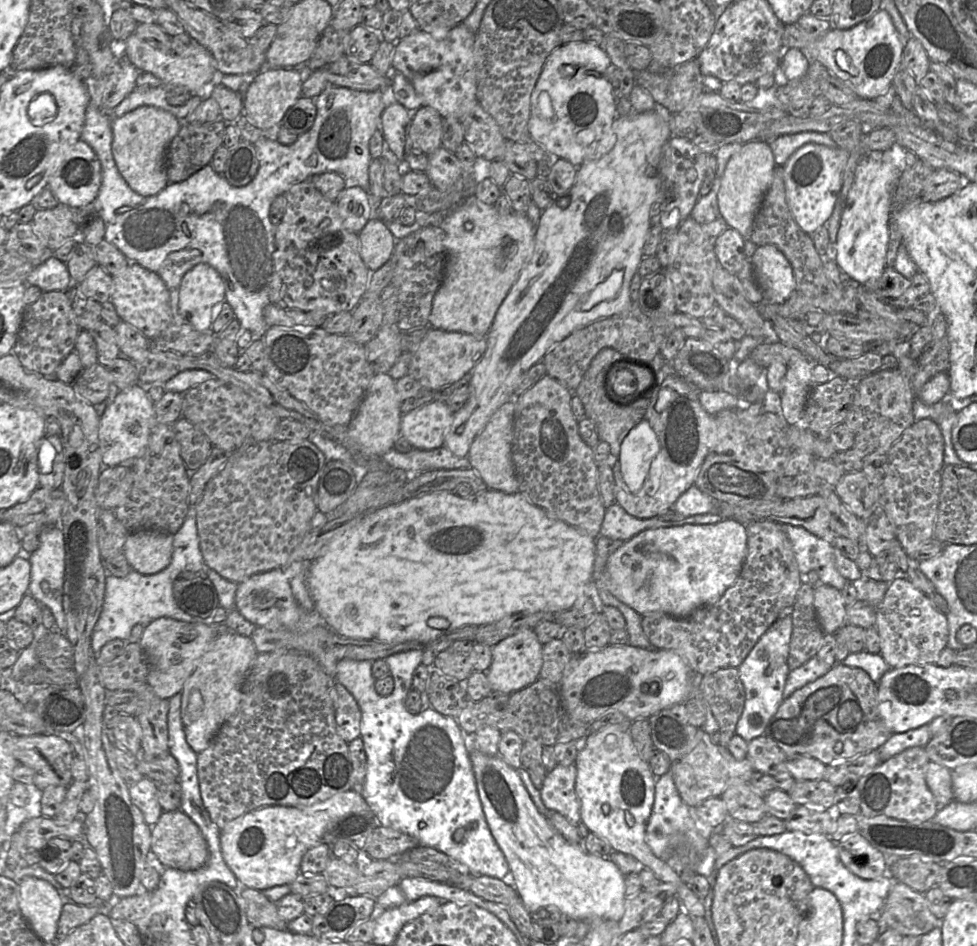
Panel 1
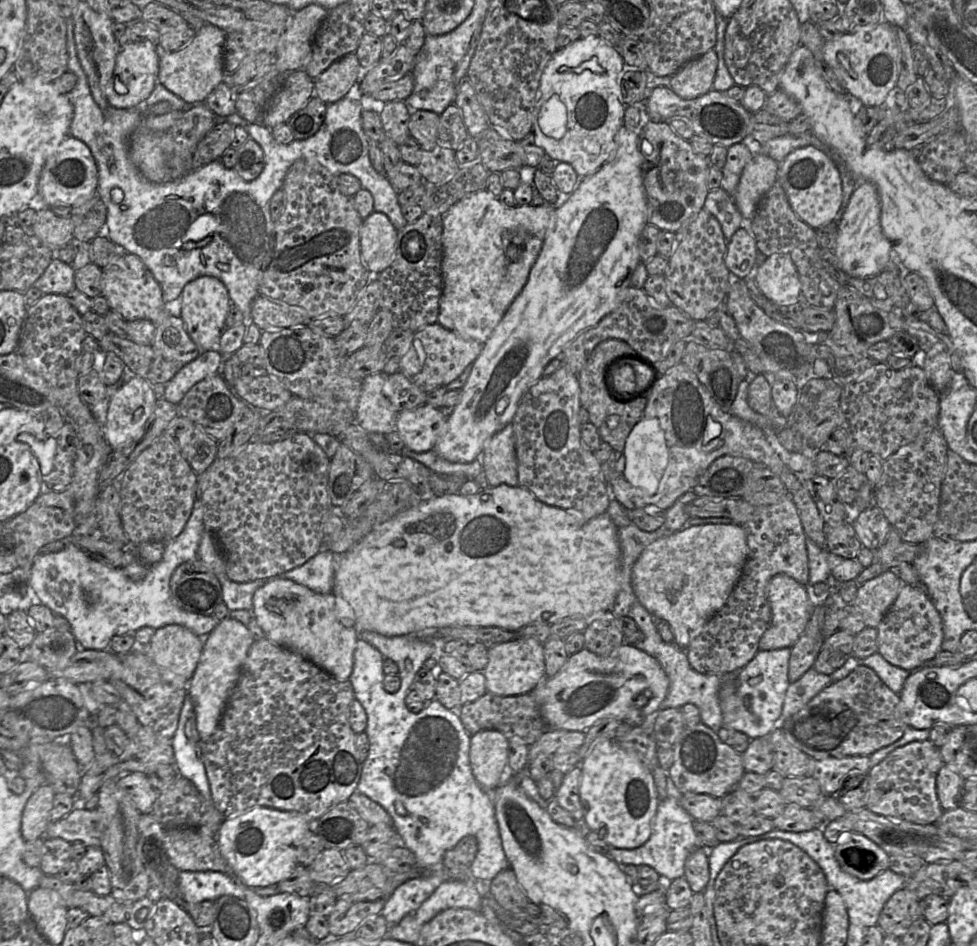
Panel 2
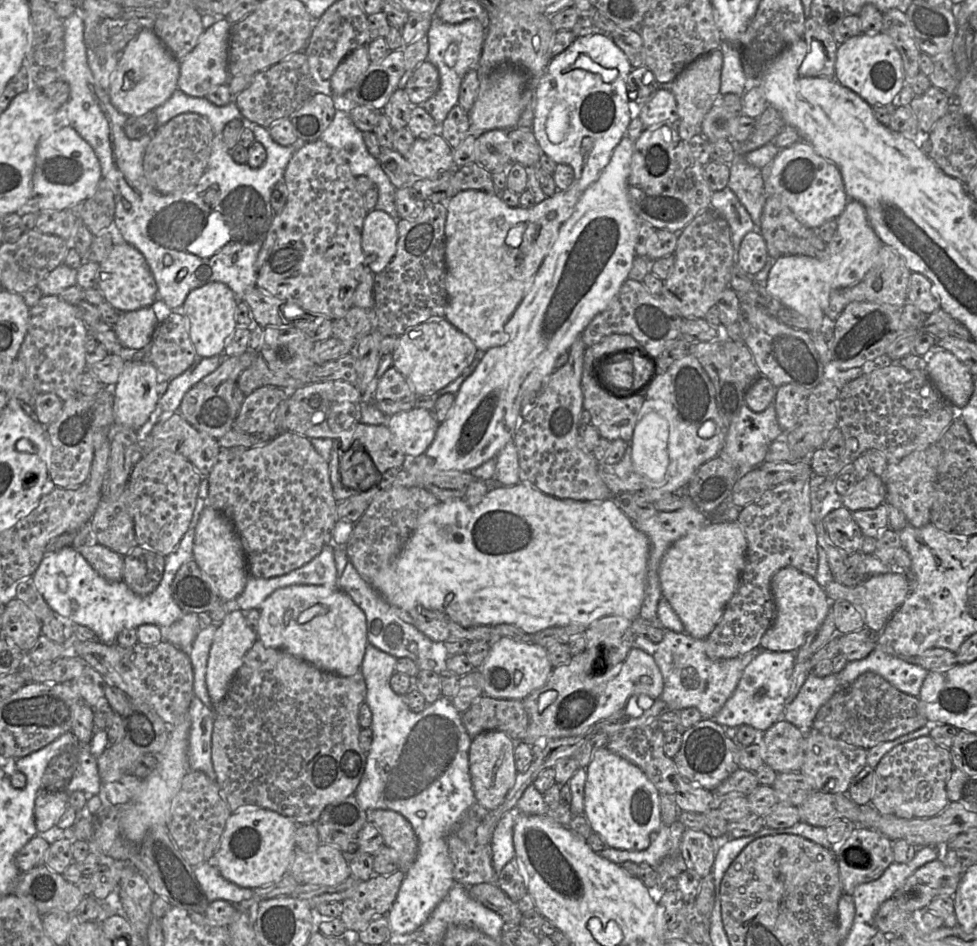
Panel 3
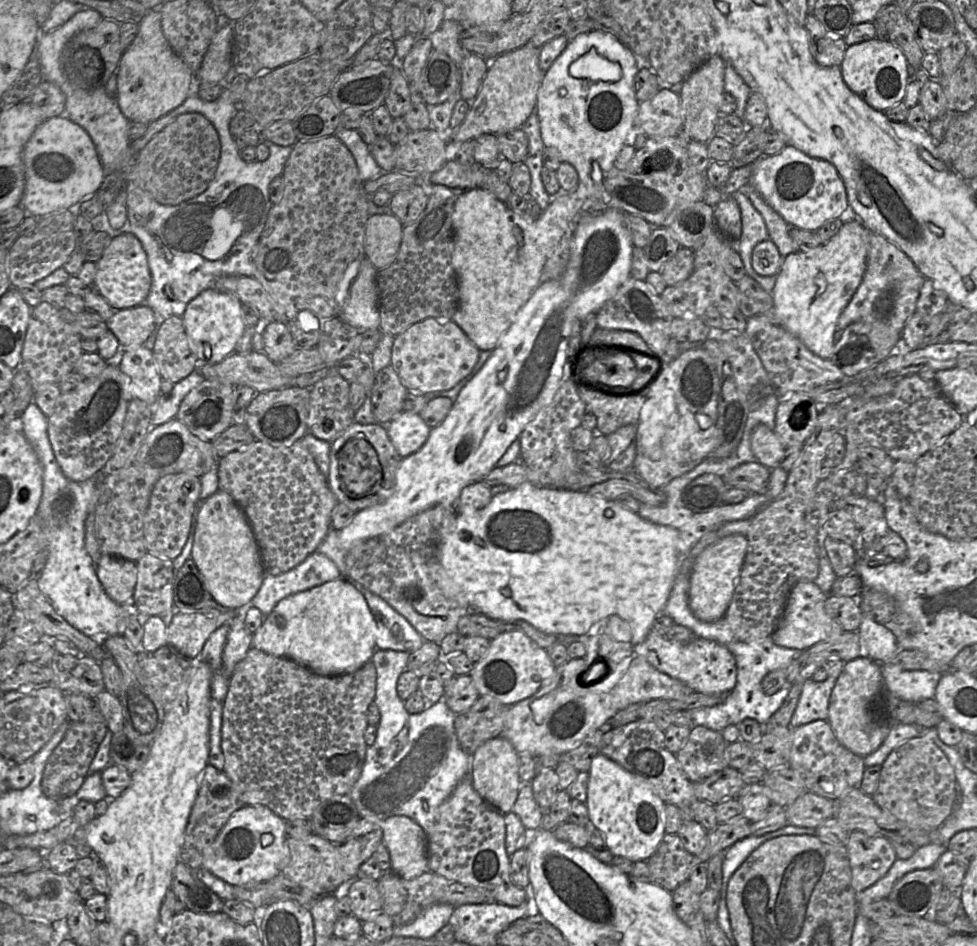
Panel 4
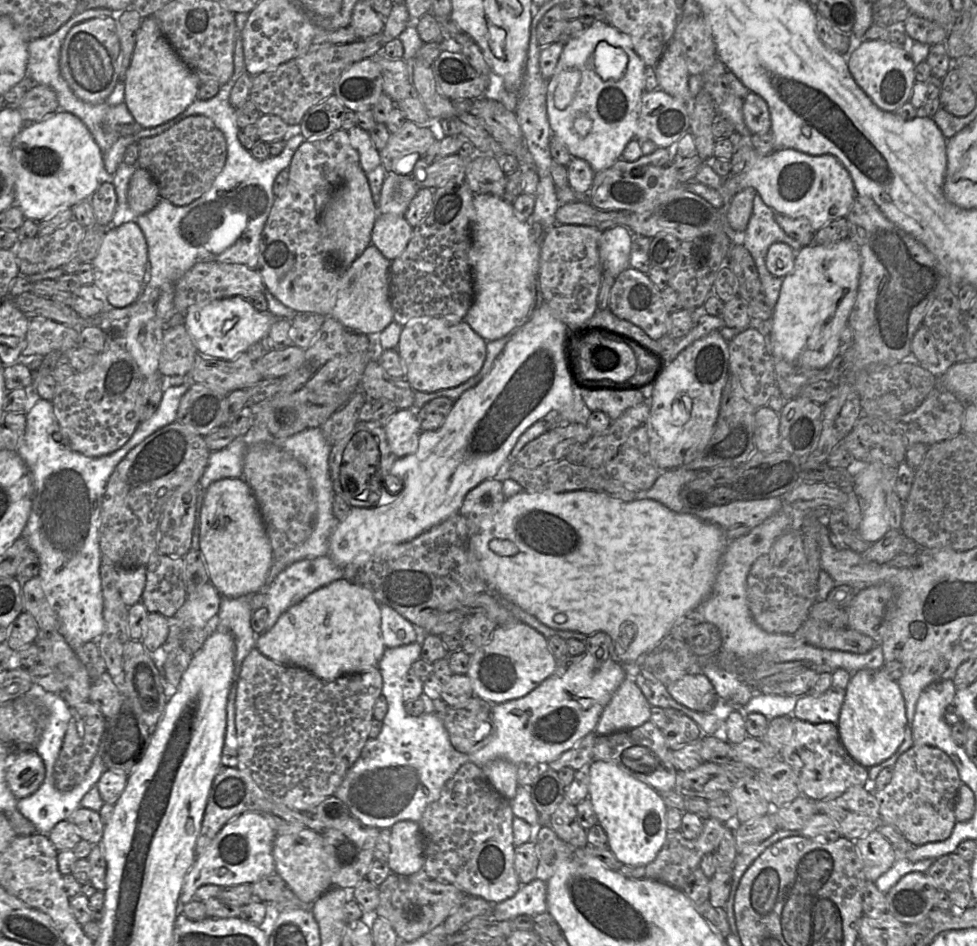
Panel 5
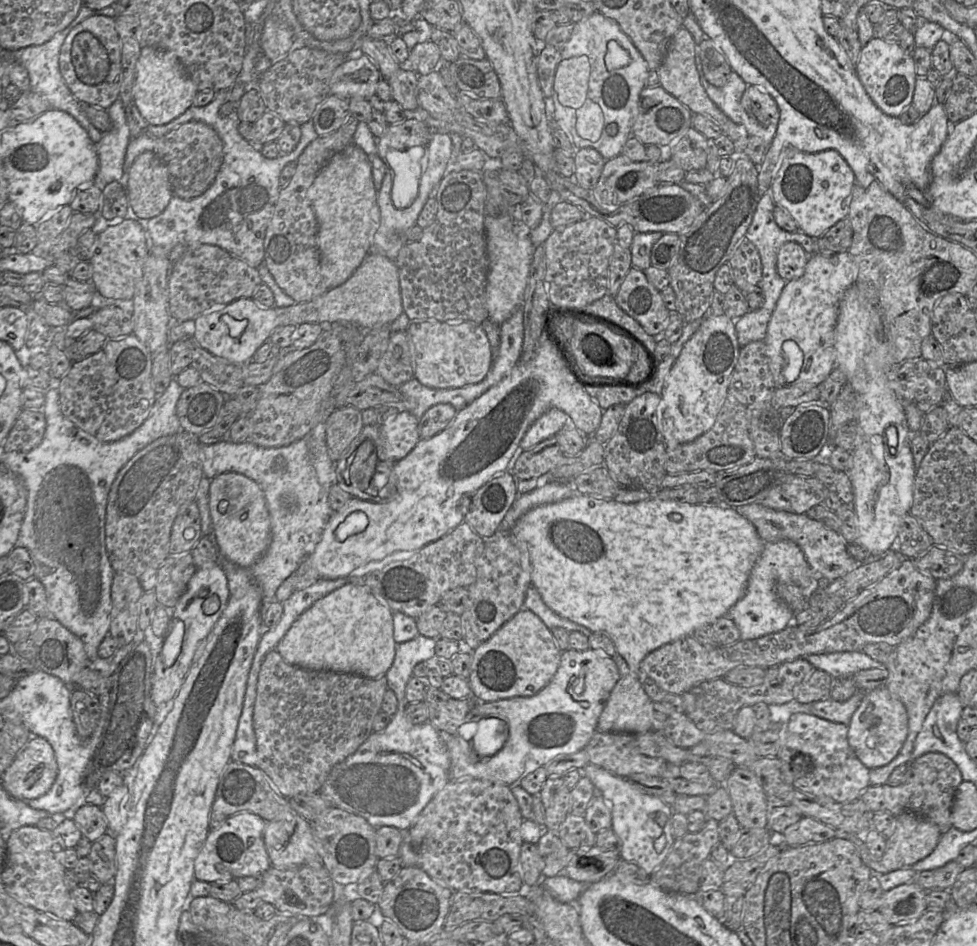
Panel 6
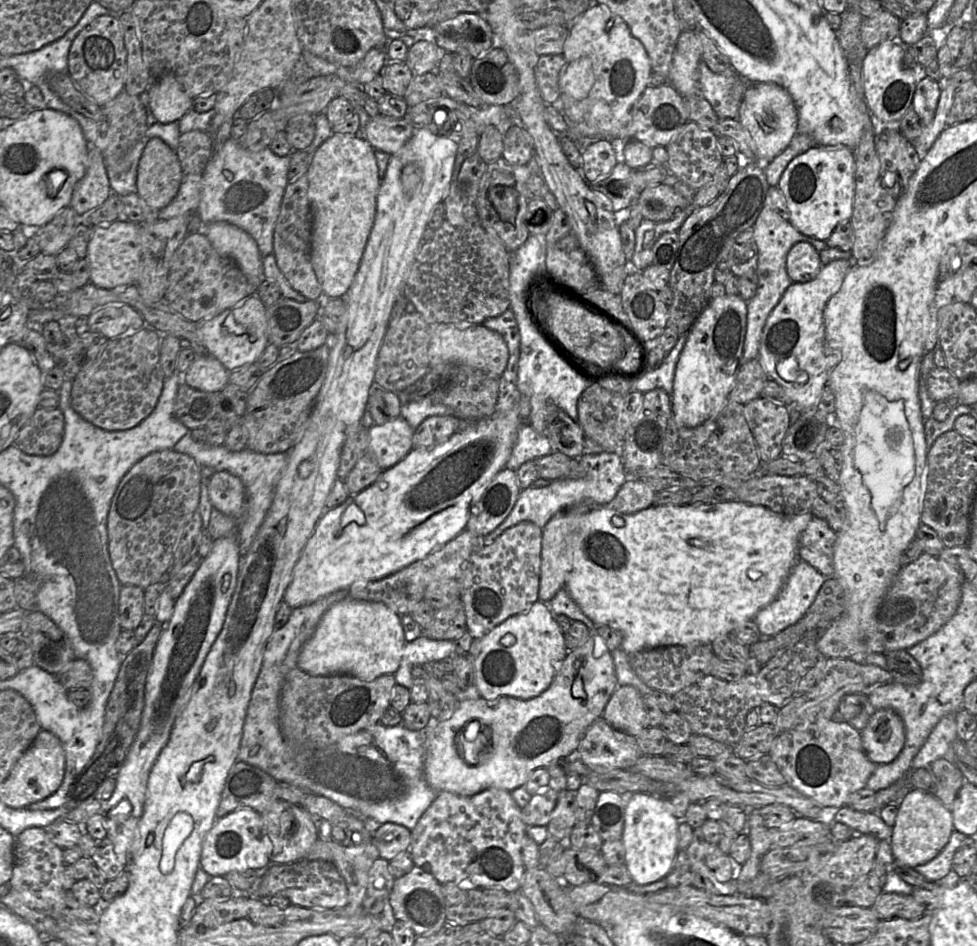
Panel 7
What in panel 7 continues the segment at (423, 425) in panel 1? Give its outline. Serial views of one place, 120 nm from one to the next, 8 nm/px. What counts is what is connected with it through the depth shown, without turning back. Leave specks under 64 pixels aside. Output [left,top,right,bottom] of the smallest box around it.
[368,417,414,471]

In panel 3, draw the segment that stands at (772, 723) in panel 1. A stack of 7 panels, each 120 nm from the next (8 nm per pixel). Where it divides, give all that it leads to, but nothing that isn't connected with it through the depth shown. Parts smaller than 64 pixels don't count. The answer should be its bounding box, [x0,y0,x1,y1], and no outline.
[812,671,927,750]

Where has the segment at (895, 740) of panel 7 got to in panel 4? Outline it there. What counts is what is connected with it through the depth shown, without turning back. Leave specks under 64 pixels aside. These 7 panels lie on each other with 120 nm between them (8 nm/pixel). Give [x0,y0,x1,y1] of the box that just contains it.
[828,657,891,757]

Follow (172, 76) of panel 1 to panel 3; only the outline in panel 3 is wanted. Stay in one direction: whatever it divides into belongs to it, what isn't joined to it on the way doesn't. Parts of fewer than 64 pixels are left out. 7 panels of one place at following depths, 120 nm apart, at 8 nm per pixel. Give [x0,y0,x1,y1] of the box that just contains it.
[177,20,232,97]

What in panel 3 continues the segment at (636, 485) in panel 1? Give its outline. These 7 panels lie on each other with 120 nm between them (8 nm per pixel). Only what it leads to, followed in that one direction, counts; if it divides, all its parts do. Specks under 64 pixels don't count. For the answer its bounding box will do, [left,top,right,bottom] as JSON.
[631,413,669,481]

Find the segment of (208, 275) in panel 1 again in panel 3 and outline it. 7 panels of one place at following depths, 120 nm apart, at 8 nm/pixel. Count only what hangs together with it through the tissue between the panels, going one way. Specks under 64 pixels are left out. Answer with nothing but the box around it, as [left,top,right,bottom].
[181,282,238,358]

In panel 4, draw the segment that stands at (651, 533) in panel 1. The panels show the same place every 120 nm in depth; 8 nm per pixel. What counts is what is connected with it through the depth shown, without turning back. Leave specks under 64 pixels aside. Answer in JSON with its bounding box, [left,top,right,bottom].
[688,535,747,623]

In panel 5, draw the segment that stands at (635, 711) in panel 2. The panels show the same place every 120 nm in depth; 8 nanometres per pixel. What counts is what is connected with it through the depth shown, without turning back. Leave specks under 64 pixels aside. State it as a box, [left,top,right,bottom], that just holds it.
[466,652,737,767]

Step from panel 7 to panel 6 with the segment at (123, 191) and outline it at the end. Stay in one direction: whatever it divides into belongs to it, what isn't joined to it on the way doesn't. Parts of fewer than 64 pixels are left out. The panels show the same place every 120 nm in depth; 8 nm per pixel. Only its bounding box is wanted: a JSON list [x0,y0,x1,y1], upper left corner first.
[97,99,131,184]

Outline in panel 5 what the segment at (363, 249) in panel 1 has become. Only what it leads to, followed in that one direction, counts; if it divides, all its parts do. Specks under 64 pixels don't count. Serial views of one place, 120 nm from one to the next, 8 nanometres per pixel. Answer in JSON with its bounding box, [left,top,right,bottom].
[371,214,413,262]

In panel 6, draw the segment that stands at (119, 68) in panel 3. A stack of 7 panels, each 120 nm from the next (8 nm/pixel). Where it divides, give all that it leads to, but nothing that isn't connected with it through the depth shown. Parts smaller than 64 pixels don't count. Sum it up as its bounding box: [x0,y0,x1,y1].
[134,47,198,126]

